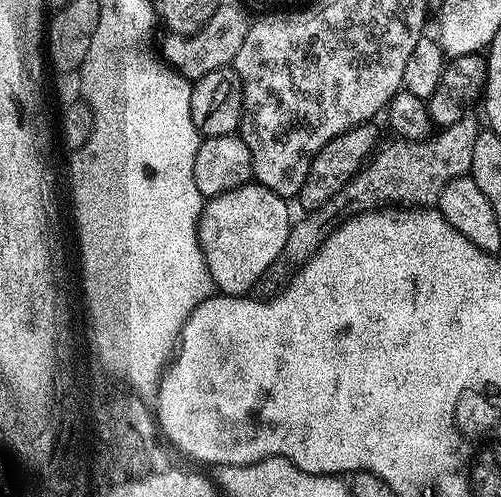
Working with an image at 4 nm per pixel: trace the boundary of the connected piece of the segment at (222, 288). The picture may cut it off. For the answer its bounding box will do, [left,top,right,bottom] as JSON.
[198,182,292,295]

